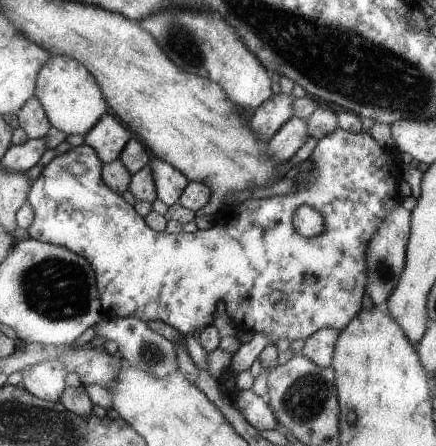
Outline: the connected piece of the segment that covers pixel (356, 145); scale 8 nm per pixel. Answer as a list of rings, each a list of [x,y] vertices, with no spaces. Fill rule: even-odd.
[[[336,128],[330,135],[320,138],[316,145],[310,160],[314,164],[314,170],[309,172],[305,183],[298,188],[295,193],[289,195],[275,195],[269,198],[247,199],[242,205],[254,205],[254,211],[244,209],[244,215],[236,215],[236,219],[232,221],[232,225],[213,224],[208,229],[194,231],[192,233],[179,232],[178,234],[167,234],[164,231],[155,232],[150,229],[144,218],[140,216],[134,206],[126,203],[122,195],[112,190],[104,181],[102,176],[103,162],[100,161],[95,149],[91,146],[81,145],[71,148],[63,155],[52,158],[42,169],[39,177],[37,177],[27,193],[27,203],[35,210],[35,221],[28,228],[28,233],[32,239],[64,246],[66,249],[72,250],[74,253],[80,254],[91,262],[98,278],[98,288],[100,298],[102,298],[103,313],[105,317],[110,318],[127,318],[128,316],[138,316],[142,321],[164,321],[177,329],[179,333],[186,335],[196,335],[204,328],[213,325],[214,313],[218,311],[218,305],[224,305],[228,317],[232,323],[236,325],[240,334],[264,334],[271,339],[270,344],[276,345],[280,339],[288,339],[291,342],[296,339],[307,340],[314,335],[319,329],[332,328],[341,331],[351,323],[352,319],[359,315],[362,311],[362,297],[367,292],[368,283],[368,265],[367,253],[369,242],[375,237],[375,233],[380,229],[380,225],[387,219],[388,214],[400,204],[400,194],[398,186],[400,180],[396,179],[396,169],[391,165],[388,159],[392,159],[384,147],[382,147],[372,136],[366,132],[359,134],[350,133],[342,128]],[[70,165],[87,165],[88,171],[82,175],[74,175],[68,167]],[[301,205],[309,205],[317,209],[324,220],[324,231],[314,237],[304,237],[300,235],[296,229],[293,229],[292,216],[293,213]]]

